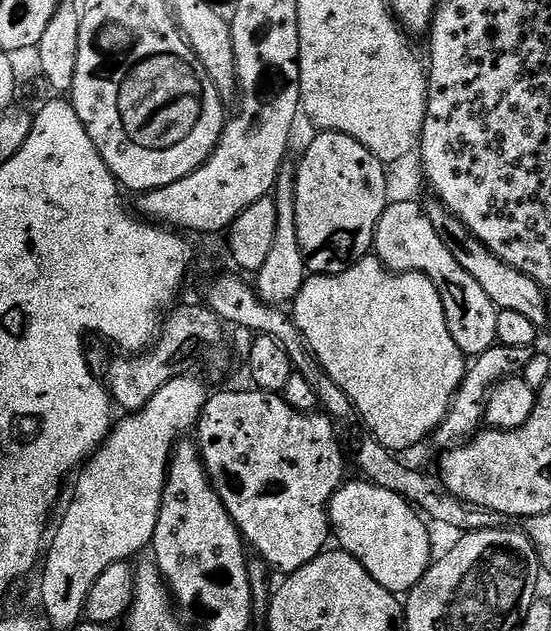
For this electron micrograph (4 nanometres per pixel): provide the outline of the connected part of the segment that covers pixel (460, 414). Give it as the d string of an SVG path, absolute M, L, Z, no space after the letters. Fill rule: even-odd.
M499 343L487 349L481 357L475 358L471 362L470 368L465 372L464 382L453 398L452 407L440 428L434 434L434 441L441 445L441 450L447 451L457 445L472 440L477 433L481 432L485 424L484 408L482 404L487 402L492 388L504 381L507 377L514 377L523 374L526 363L530 363L533 350L526 347L506 347Z

